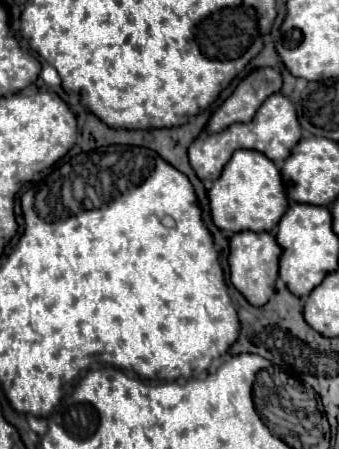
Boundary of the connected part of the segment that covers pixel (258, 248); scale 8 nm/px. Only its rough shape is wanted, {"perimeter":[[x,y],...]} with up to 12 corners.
{"perimeter":[[273,232],[231,238],[231,282],[263,306],[279,278]]}

